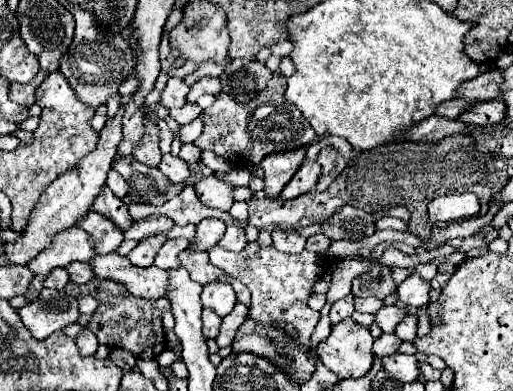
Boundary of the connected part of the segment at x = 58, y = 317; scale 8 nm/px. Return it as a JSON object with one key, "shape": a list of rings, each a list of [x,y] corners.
{"shape":[[[43,288],[35,302],[25,304],[17,312],[21,314],[25,328],[37,340],[43,340],[53,332],[63,330],[65,326],[77,322],[79,318],[77,298],[59,290],[49,290],[49,288]]]}

